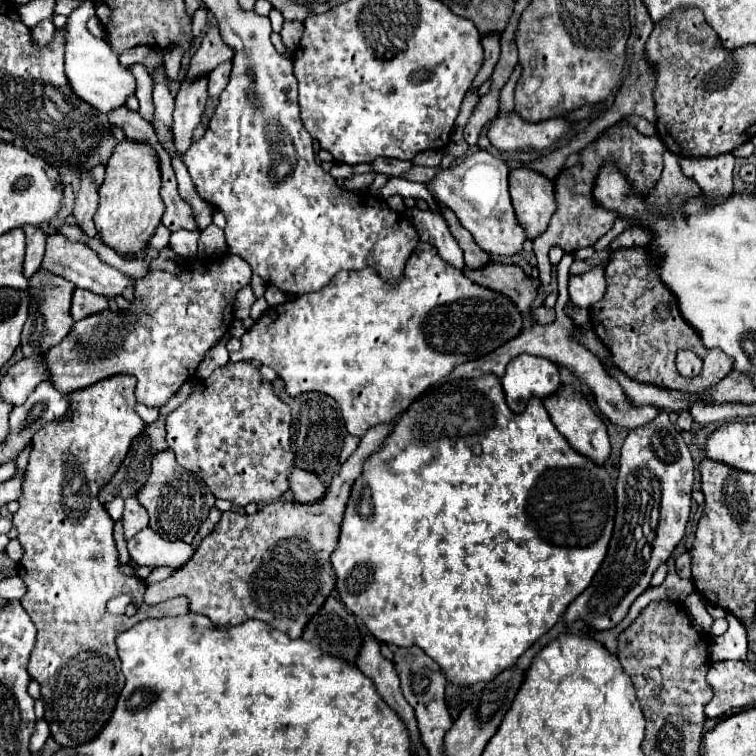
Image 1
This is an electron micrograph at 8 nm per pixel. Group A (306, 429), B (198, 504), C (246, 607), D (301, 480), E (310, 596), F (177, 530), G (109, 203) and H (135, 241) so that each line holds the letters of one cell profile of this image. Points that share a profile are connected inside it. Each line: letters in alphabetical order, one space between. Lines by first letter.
A
B F
C E
D
G H

